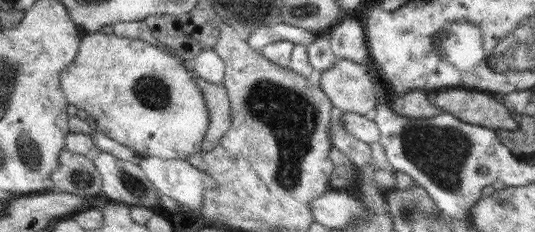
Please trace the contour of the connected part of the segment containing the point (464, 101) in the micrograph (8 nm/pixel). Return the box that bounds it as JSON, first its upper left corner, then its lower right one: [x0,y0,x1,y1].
[428,88,519,131]

